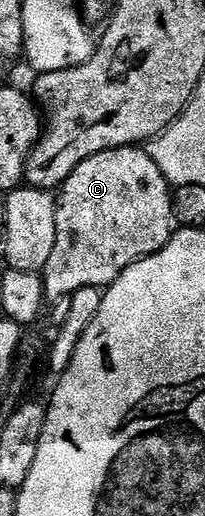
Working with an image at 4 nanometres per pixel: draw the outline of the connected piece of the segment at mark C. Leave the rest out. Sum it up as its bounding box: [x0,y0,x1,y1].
[42,147,174,301]

